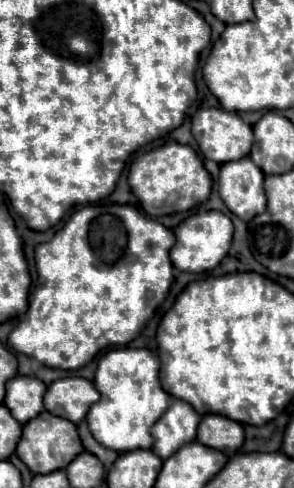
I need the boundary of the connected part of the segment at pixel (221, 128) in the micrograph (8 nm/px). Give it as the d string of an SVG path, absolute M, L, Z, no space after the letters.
M208 107L192 117L192 135L206 159L228 163L242 159L252 147L252 127L246 125L238 113Z

